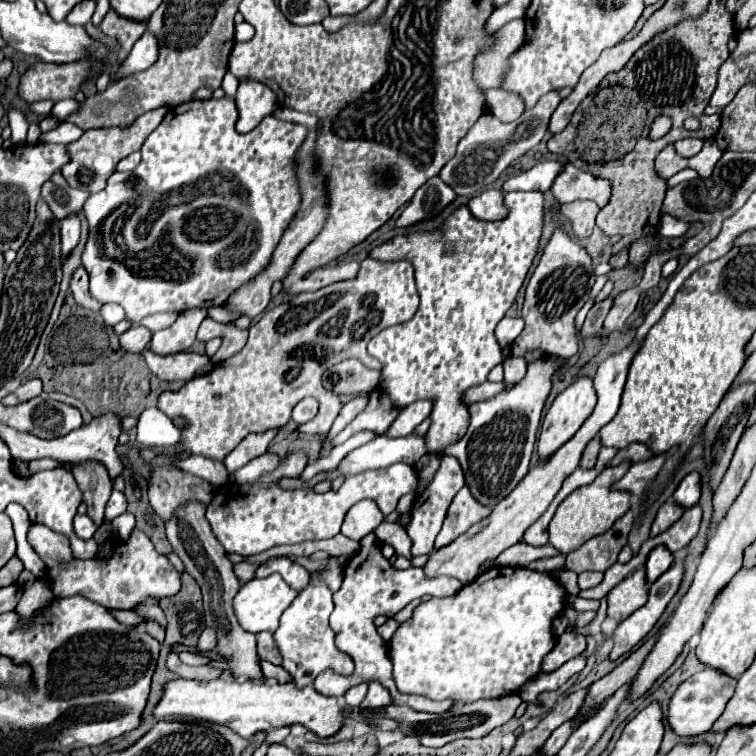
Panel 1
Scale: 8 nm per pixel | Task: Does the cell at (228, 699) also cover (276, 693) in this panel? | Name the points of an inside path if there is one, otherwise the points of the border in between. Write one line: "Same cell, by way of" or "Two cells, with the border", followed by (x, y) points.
Same cell, by way of (252, 699)

